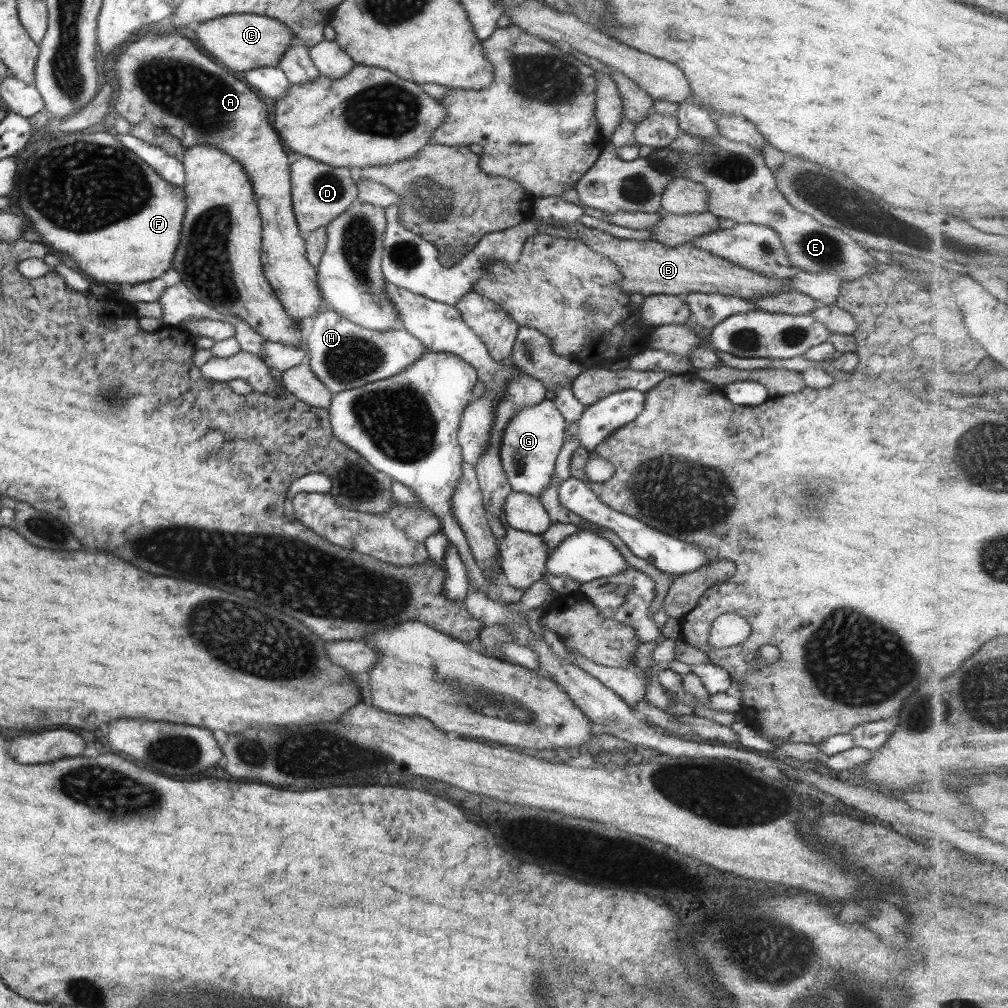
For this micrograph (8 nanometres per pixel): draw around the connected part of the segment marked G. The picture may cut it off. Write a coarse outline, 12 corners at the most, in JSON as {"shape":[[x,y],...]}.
{"shape":[[546,399],[511,415],[498,457],[512,491],[538,498],[566,424]]}

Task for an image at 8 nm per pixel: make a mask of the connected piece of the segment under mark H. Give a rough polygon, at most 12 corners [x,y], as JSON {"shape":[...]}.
{"shape":[[325,307],[307,364],[332,395],[427,351],[401,327],[367,330]]}

